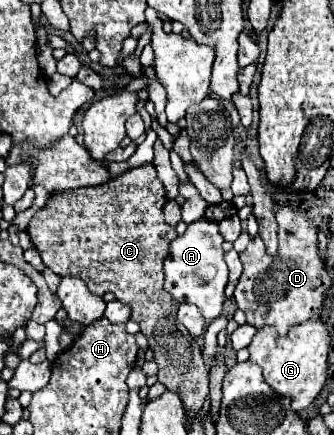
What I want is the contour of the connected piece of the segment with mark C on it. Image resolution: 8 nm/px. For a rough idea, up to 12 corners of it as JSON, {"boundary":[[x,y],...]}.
{"boundary":[[154,164],[54,192],[28,234],[44,264],[130,306],[186,418],[208,366],[176,320]]}

